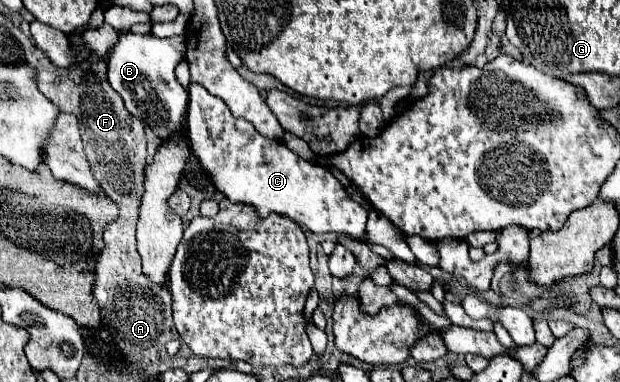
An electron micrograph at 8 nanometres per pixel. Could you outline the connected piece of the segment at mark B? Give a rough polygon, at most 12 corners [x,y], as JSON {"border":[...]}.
{"border":[[120,30],[106,78],[160,140],[180,132],[186,36]]}

